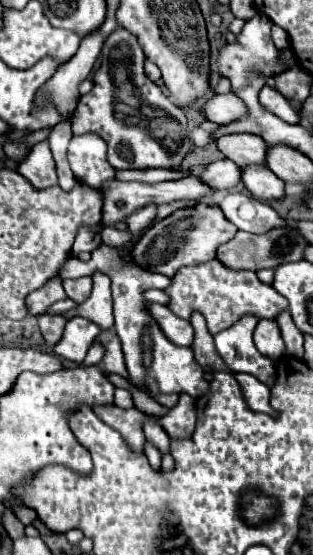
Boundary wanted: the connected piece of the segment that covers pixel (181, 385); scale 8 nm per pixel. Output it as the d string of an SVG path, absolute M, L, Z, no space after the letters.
M100 243L92 251L90 261L80 261L78 257L70 257L70 265L66 265L62 271L64 279L68 277L82 277L90 275L96 271L106 273L112 279L112 297L114 297L114 329L120 337L122 351L124 351L124 361L126 361L126 371L128 371L128 381L134 387L146 385L152 395L160 393L188 393L188 395L204 395L210 389L210 383L204 379L204 373L200 365L194 361L192 349L190 347L178 347L170 343L164 333L158 329L158 325L148 317L144 305L146 299L142 297L142 291L146 289L166 289L170 285L170 279L166 275L158 275L154 271L146 271L144 267L138 267L138 263L132 263L128 255L122 257L112 257L104 261L104 253L118 253L114 247L106 247Z

